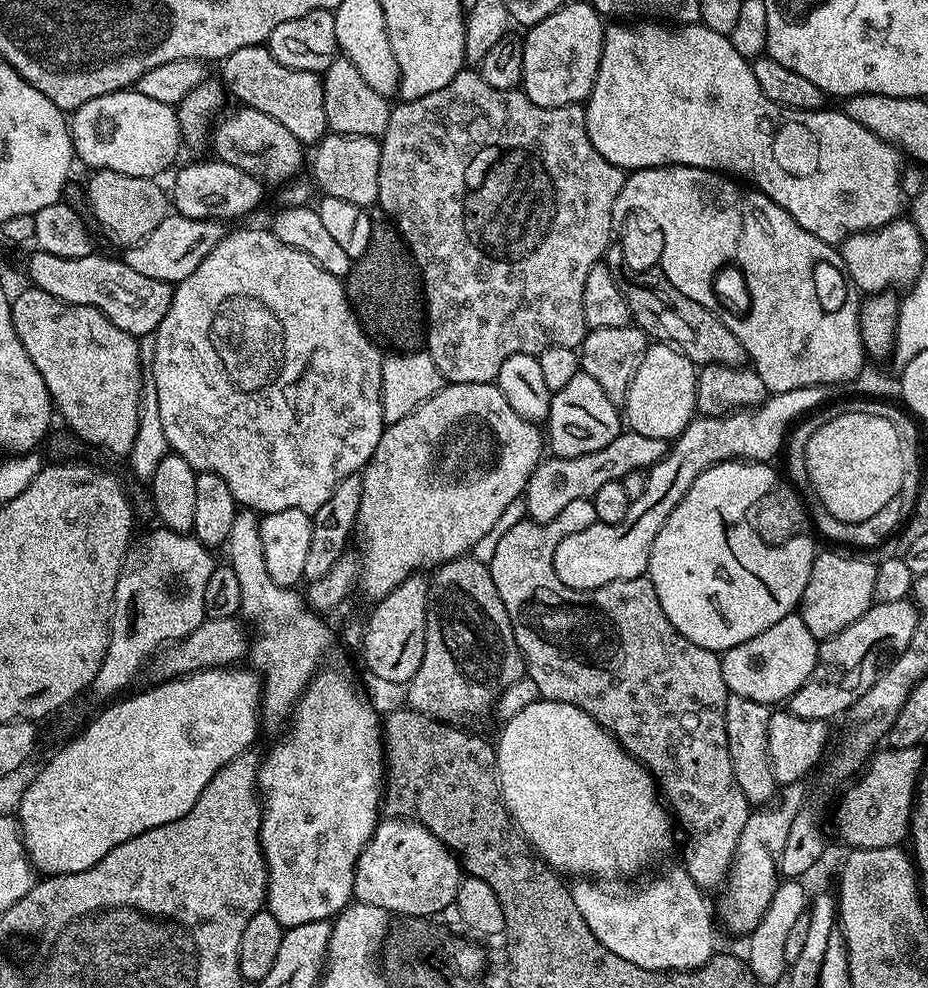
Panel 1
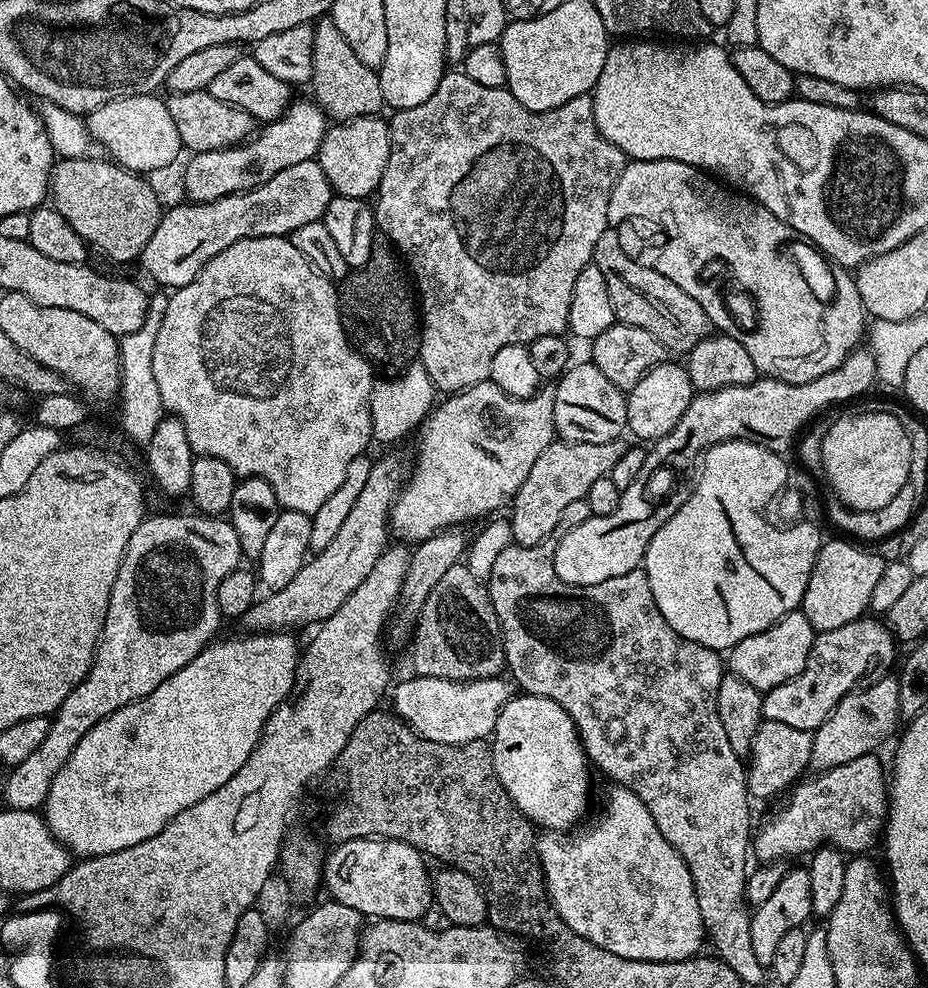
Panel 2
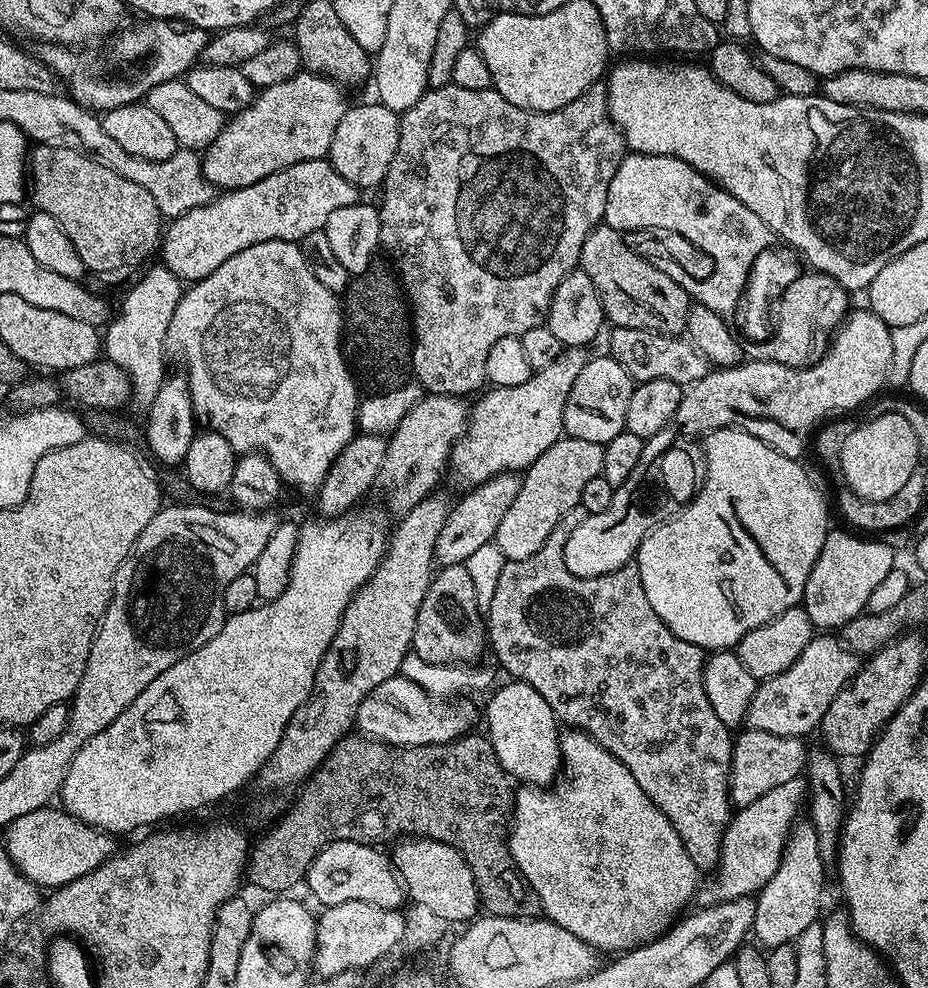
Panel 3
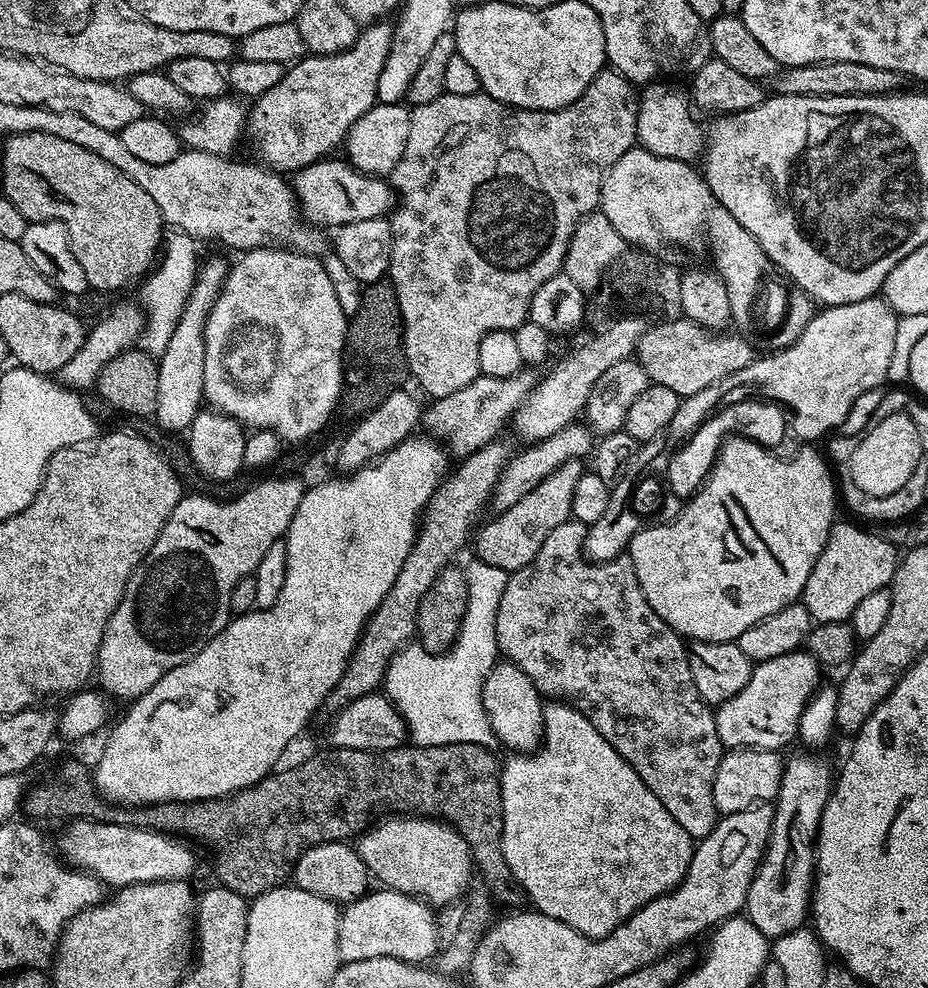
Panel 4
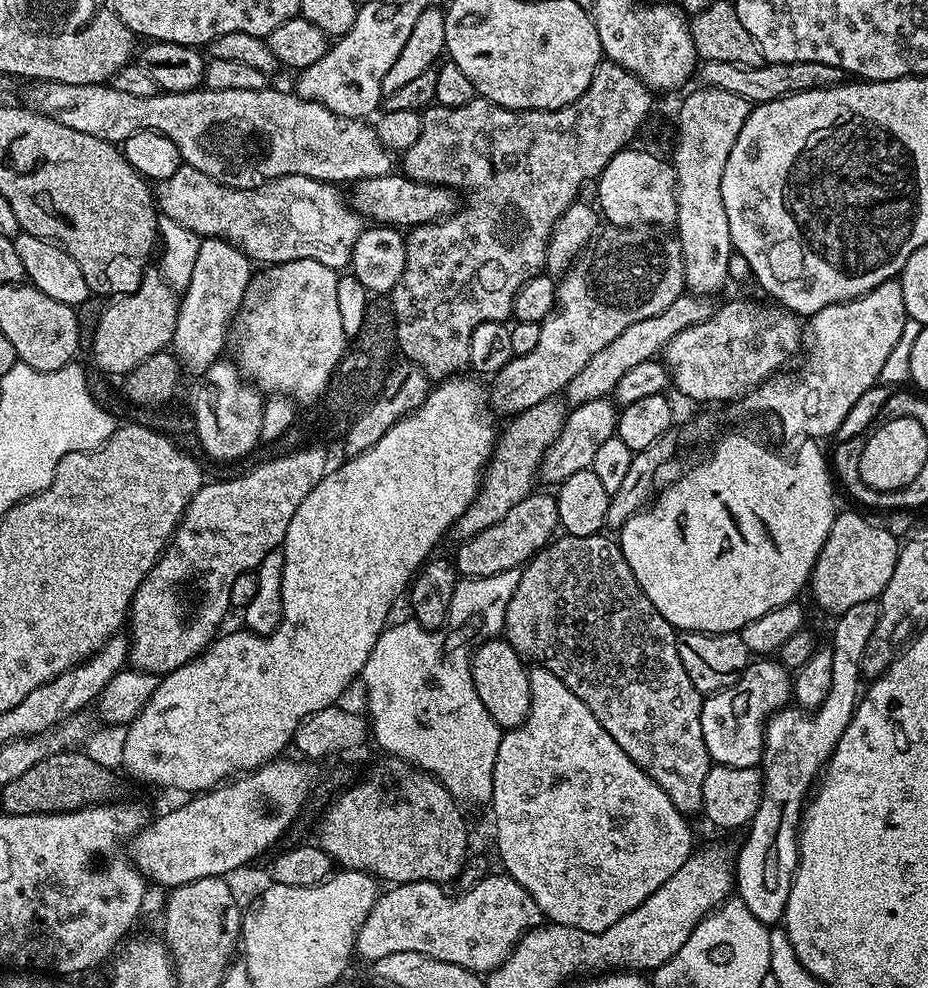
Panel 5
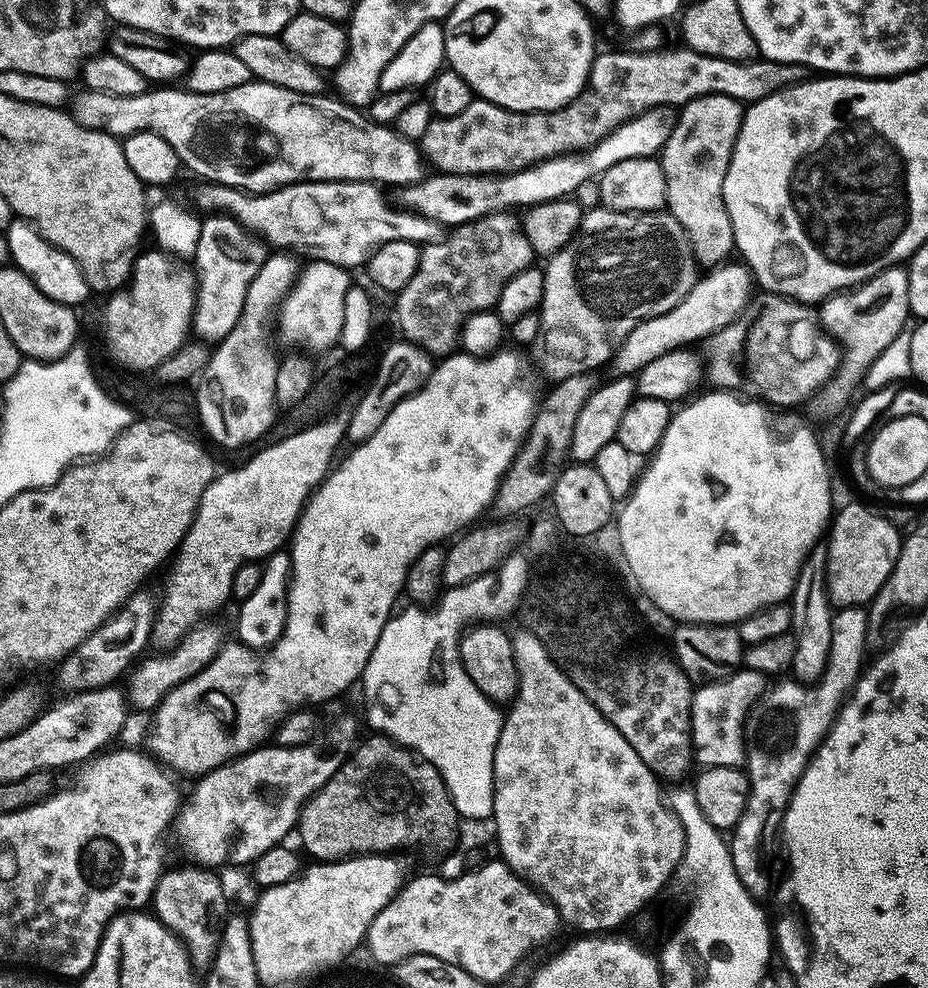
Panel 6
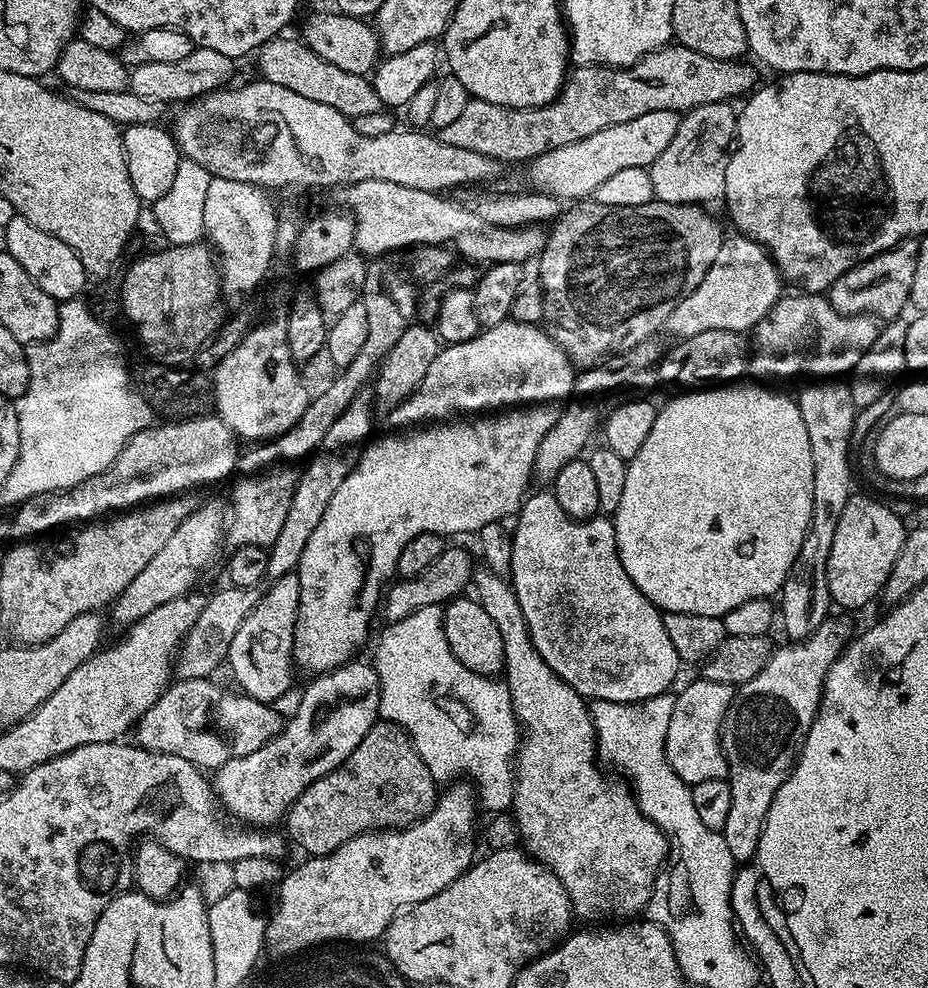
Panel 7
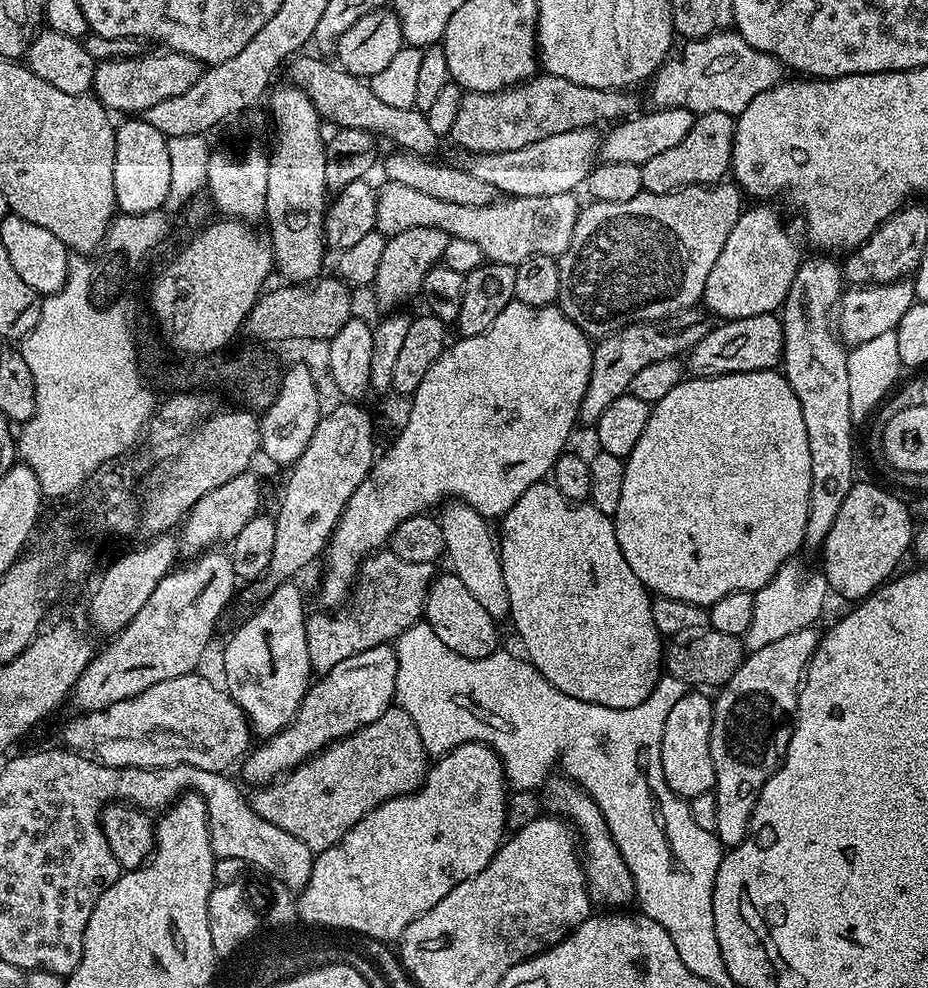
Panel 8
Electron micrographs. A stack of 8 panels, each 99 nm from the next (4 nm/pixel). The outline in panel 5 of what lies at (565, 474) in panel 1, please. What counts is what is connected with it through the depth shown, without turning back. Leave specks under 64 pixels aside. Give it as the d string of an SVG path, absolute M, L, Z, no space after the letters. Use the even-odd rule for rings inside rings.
M540 490L533 491L532 495L522 498L506 518L494 522L482 530L482 534L474 534L474 538L463 541L459 545L454 563L457 573L461 577L473 580L486 578L494 574L502 574L506 570L519 570L557 535L560 528L558 506L555 495L548 496Z

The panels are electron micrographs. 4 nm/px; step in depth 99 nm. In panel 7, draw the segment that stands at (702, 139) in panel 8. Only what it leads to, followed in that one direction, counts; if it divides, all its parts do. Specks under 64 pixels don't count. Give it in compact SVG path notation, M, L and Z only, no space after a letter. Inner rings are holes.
M731 103L700 104L680 117L678 134L648 168L654 182L654 197L671 204L695 204L697 208L717 210L725 207L726 166L736 139L737 109Z

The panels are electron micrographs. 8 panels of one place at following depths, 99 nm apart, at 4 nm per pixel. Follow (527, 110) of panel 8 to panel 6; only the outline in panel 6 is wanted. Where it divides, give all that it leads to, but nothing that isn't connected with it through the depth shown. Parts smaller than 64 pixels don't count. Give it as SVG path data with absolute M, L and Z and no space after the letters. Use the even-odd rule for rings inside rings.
M679 46L668 48L665 52L604 52L601 51L592 59L592 69L584 89L564 108L553 112L511 112L489 100L473 99L462 114L454 114L454 118L433 118L430 126L426 126L426 134L418 141L418 147L429 163L442 172L454 174L503 174L517 172L529 168L532 164L541 164L555 156L567 156L569 152L582 152L594 146L606 134L613 132L618 126L630 122L635 116L641 116L651 108L667 108L683 106L699 96L709 94L726 94L726 98L734 98L741 102L761 100L778 90L798 84L805 79L806 69L801 64L774 62L763 58L751 60L727 60L726 58L710 58L706 54L698 54L692 48Z

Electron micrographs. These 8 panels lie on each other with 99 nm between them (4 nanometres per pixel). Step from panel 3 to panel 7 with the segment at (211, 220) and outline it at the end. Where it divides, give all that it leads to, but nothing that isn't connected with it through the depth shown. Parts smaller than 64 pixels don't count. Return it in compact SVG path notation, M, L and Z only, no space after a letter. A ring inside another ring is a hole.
M650 110L650 114L642 114L642 118L630 118L630 122L618 122L614 126L606 126L606 130L598 130L598 134L590 134L578 142L570 142L566 146L552 148L540 156L530 160L529 178L533 180L533 189L557 196L561 202L580 202L591 197L612 177L617 170L626 170L626 166L648 168L670 146L674 134L678 134L681 113L670 110Z

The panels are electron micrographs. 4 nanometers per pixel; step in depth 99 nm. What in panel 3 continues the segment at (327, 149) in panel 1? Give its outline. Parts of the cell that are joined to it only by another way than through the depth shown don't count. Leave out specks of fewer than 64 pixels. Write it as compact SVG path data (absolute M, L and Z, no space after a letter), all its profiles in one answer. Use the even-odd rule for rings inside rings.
M353 103L346 114L342 114L342 122L338 122L338 130L334 130L326 157L334 170L338 170L338 174L342 174L342 178L346 178L346 182L350 182L357 190L379 189L390 170L390 162L394 162L394 154L398 154L400 116L384 104L371 103Z

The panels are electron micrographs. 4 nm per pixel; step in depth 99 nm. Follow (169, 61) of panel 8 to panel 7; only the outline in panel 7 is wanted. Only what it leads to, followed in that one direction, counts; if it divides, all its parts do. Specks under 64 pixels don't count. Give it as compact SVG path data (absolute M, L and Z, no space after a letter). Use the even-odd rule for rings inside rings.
M193 47L192 52L179 62L146 62L146 66L131 69L128 88L142 98L161 100L166 106L172 106L175 100L191 102L227 85L231 81L228 79L232 76L232 64L233 57L218 54L218 50Z

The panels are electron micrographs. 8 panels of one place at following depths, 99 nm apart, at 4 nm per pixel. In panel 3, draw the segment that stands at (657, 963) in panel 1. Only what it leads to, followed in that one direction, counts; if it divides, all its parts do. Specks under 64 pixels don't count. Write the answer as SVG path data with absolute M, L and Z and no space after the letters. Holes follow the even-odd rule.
M579 730L565 731L560 737L560 763L562 767L558 779L551 786L520 786L515 789L514 807L508 830L512 863L516 871L527 880L532 893L540 900L543 915L558 926L570 930L574 938L582 938L582 942L601 953L612 952L608 954L623 954L640 947L641 944L649 944L651 940L664 935L677 917L689 907L687 904L694 900L698 892L698 869L694 866L690 854L686 854L686 846L682 846L682 838L678 830L674 830L670 818L666 818L666 814L662 814L662 810L658 810L658 806L650 802L646 790L642 790L642 786L634 782L634 774L630 774L630 770L626 770L626 766L622 766L622 762L618 762L618 758L614 758L614 754L610 754L610 750L602 747L595 738Z

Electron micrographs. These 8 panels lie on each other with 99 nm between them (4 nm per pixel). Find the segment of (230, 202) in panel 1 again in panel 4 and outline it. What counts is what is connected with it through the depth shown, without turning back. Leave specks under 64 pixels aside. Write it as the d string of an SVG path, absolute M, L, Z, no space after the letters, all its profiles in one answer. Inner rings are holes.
M388 22L369 24L352 48L337 56L305 55L285 71L274 90L255 97L256 105L246 116L246 134L269 169L292 174L343 145L350 126L378 102L378 74L386 66L393 31Z

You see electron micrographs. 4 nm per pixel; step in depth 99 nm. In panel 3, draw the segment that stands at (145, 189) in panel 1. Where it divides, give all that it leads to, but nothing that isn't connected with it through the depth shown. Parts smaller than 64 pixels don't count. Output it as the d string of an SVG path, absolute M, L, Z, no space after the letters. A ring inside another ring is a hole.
M46 146L33 147L30 152L30 163L26 168L30 177L30 200L41 212L50 214L66 230L78 258L82 258L85 269L91 272L120 272L123 268L136 268L148 255L157 251L162 240L162 217L154 198L146 194L142 186L126 182L122 174L114 174L105 164L94 160L84 152Z

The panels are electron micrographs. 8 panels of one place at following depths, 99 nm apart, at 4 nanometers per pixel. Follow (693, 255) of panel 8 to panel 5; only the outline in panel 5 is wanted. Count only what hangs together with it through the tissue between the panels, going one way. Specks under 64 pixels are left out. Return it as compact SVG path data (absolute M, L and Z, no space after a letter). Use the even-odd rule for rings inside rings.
M660 226L601 227L588 247L577 256L572 267L559 277L556 306L552 315L540 324L538 346L534 346L530 354L513 356L491 381L491 407L497 413L515 414L530 410L530 406L538 406L538 402L559 397L567 389L570 378L580 373L582 366L586 366L586 362L590 362L598 350L610 346L610 342L614 342L614 338L618 338L626 326L634 326L634 322L642 322L642 318L662 314L666 306L673 304L685 292L682 246L671 231Z

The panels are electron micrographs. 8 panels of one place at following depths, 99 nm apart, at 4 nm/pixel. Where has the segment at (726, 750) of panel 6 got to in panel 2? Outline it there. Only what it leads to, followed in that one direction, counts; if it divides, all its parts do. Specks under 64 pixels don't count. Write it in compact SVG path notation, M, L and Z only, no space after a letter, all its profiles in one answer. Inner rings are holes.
M861 618L854 622L846 622L846 626L838 626L838 630L817 632L803 670L794 678L782 682L782 686L774 686L769 692L763 693L764 719L770 722L782 722L785 726L795 726L798 730L813 733L818 726L822 726L822 722L826 722L826 718L830 718L834 706L838 706L838 702L842 702L842 698L846 698L846 694L855 692L865 682L879 680L881 676L885 675L891 669L888 667L892 663L894 663L893 665L897 663L898 641L891 627L883 619L868 619Z

